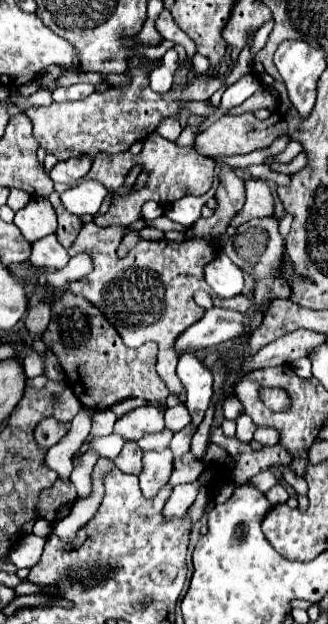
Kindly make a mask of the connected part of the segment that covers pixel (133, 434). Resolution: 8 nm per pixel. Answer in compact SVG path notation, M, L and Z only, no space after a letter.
M138 406L114 424L114 434L120 434L128 442L138 442L142 436L160 430L164 430L164 412L158 406Z

